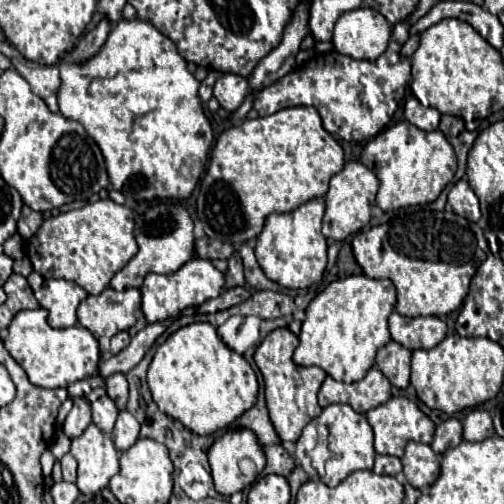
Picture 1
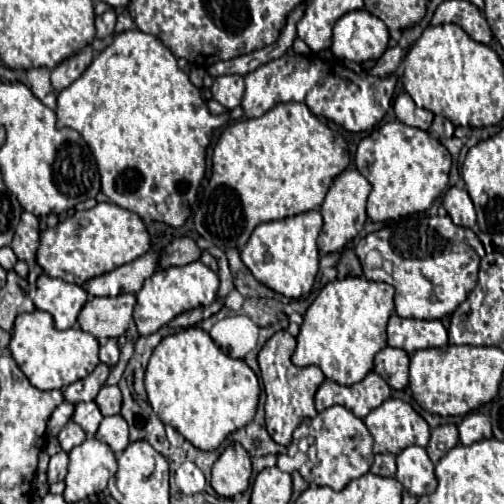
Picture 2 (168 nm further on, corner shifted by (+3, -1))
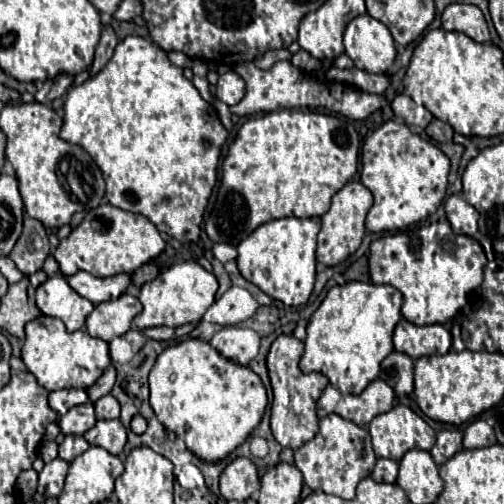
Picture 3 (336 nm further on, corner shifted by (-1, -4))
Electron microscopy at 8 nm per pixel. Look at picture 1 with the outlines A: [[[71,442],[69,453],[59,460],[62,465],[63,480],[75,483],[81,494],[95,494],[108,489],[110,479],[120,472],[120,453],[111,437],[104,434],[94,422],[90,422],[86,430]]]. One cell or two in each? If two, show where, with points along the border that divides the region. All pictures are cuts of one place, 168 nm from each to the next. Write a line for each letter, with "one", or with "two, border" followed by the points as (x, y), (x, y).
A: two, border (70, 452), (77, 463), (75, 482)

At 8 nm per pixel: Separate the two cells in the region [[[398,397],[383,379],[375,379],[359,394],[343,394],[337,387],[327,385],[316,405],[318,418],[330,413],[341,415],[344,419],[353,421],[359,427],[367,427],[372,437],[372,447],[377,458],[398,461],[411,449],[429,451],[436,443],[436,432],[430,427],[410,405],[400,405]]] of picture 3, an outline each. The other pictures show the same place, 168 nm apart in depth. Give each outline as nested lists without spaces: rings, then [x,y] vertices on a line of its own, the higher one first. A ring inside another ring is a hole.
[[[375,379],[359,394],[343,394],[337,387],[327,385],[316,405],[318,418],[330,413],[341,415],[359,427],[367,427],[376,415],[390,411],[398,397],[383,379]]]
[[[401,402],[394,404],[390,411],[376,415],[371,424],[367,426],[372,437],[372,447],[377,458],[393,459],[398,461],[411,449],[421,449],[429,451],[436,443],[436,432],[430,427],[410,405],[400,405]]]

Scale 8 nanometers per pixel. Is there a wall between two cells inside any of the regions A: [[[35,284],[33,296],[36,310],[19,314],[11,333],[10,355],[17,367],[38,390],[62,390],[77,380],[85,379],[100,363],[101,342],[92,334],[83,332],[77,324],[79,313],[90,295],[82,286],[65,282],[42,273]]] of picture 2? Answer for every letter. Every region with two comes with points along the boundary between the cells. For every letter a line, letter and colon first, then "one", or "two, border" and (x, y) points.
A: two, border (36, 310), (42, 309), (46, 311), (53, 318), (53, 323), (59, 329), (76, 325)

